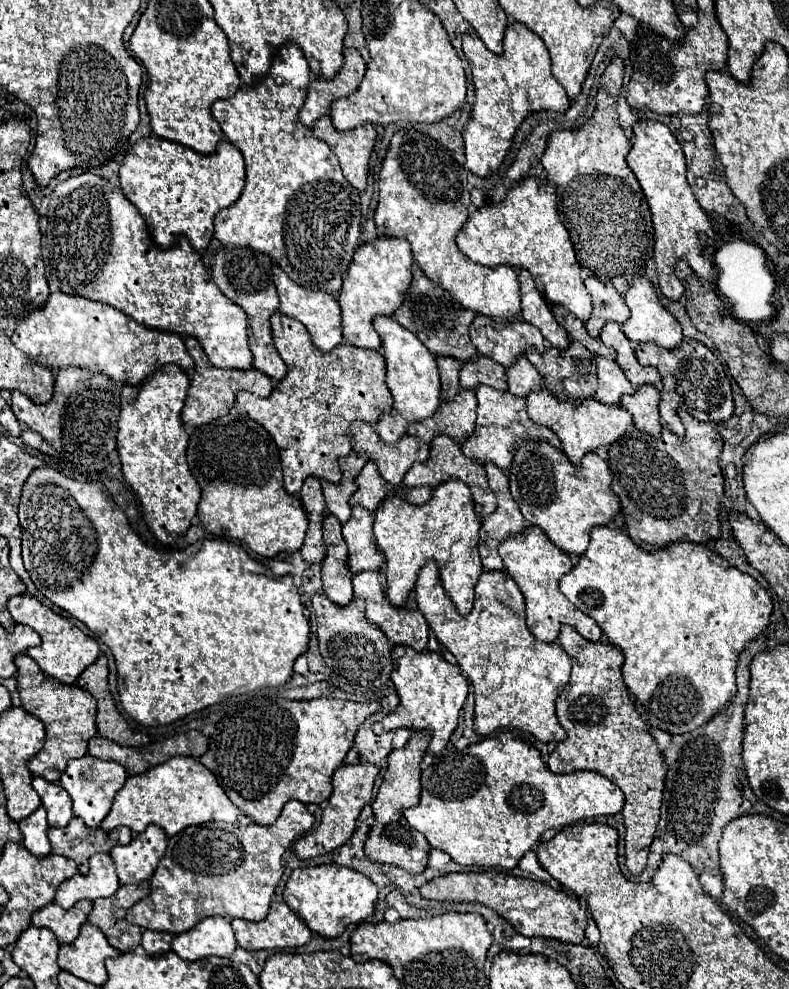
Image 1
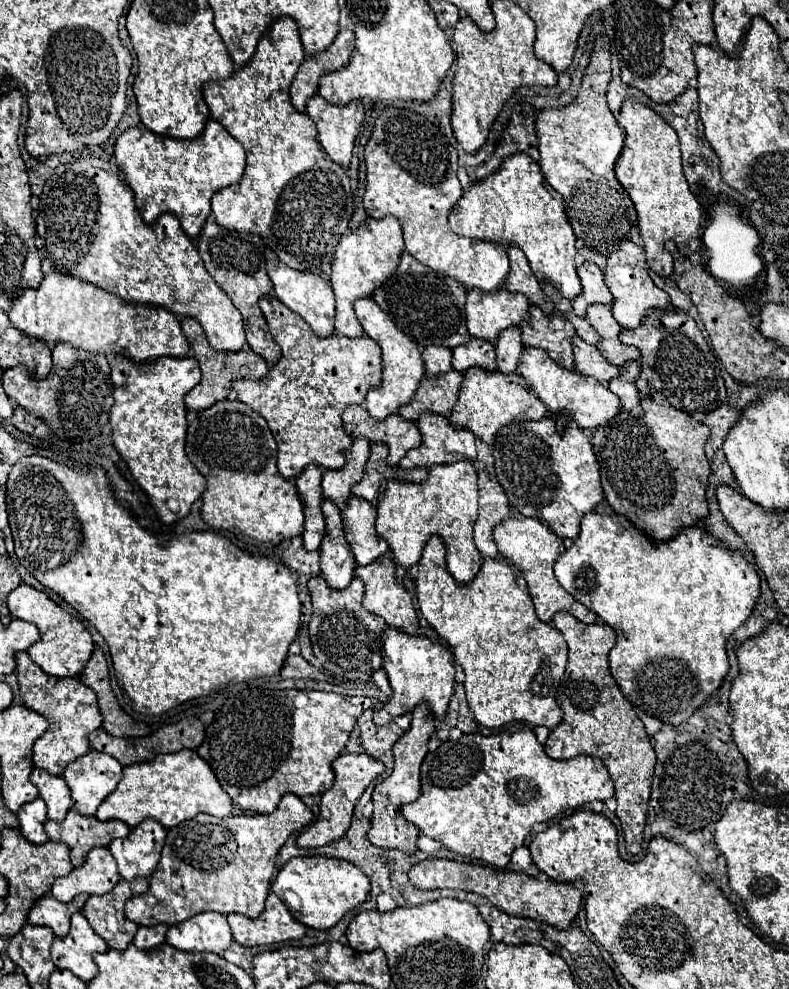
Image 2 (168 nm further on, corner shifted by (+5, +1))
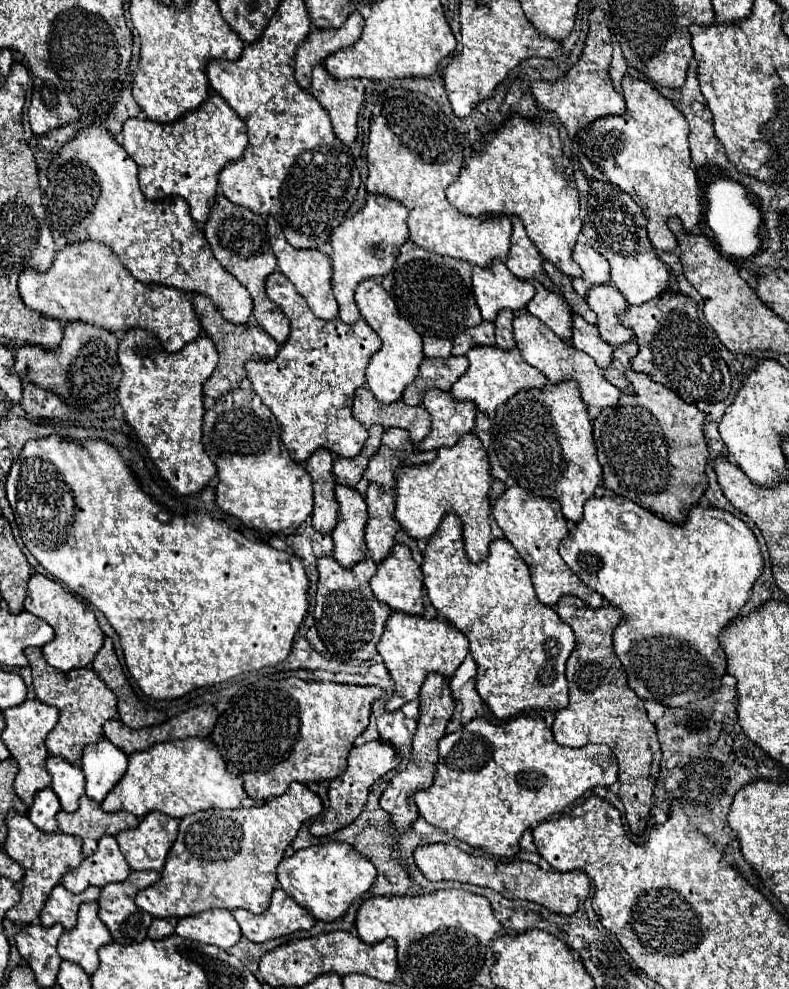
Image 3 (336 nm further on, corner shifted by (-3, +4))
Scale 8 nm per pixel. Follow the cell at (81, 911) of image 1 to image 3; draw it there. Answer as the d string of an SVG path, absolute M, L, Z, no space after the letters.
M57 885L51 891L51 895L45 901L45 907L43 907L41 915L39 915L41 925L51 927L55 923L61 923L65 929L73 929L75 921L77 921L79 905L83 901L97 901L99 893L101 893L99 887L89 887L83 893L75 895L75 893L69 893L63 885Z

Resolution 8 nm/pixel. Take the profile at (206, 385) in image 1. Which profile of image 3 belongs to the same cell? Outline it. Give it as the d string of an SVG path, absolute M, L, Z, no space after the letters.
M193 293L191 295L191 303L195 307L195 313L201 321L201 327L203 331L215 341L215 347L219 351L219 363L213 371L213 375L205 381L203 385L203 393L209 395L209 397L221 397L225 395L227 391L233 391L239 387L239 383L245 379L245 361L249 359L273 359L279 345L275 343L275 339L271 339L261 327L255 327L255 325L233 325L229 323L227 319L223 319L219 307L207 297L207 295L201 295L201 293Z

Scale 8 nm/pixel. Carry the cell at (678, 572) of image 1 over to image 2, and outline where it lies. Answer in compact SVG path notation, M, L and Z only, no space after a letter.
M589 512L583 516L581 532L573 540L573 546L555 562L555 578L577 602L617 632L617 644L609 652L609 666L621 692L637 710L669 726L683 724L721 688L729 672L725 644L747 616L751 616L761 594L761 580L755 566L739 552L729 550L699 530L699 526L683 528L667 542L655 542L615 513Z

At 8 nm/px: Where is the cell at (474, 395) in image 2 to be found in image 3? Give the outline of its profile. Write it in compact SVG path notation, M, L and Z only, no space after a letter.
M489 345L489 347L473 347L469 353L467 353L467 359L469 359L469 369L465 371L465 375L461 375L453 387L451 387L451 395L457 399L457 401L473 401L477 405L477 409L489 417L495 415L495 411L509 399L513 397L517 391L521 389L541 389L547 385L547 377L527 365L523 361L523 357L519 355L519 349L513 347L511 351L501 351L497 345Z

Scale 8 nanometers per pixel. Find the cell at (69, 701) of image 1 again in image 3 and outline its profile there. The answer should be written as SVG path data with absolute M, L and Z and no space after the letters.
M27 647L25 655L33 669L33 687L37 699L47 705L55 705L61 711L61 719L45 739L47 751L71 763L79 763L85 745L99 741L103 737L103 723L117 715L117 697L109 691L109 687L93 669L85 667L69 673L55 671L55 667L51 667L43 659L43 651L39 647Z

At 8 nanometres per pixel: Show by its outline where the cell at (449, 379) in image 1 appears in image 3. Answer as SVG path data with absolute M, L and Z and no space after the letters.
M423 337L423 353L425 357L449 357L451 355L451 347L453 343L449 339L439 339L439 337Z

